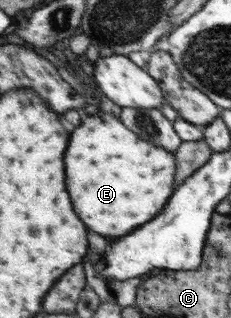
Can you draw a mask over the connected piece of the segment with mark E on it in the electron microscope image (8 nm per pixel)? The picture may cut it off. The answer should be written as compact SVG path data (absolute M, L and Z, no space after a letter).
M96 113L86 117L70 133L70 151L66 151L66 187L70 187L70 199L74 199L74 211L90 231L102 237L122 237L132 229L150 221L166 203L174 185L174 155L138 139L116 117L108 113Z

